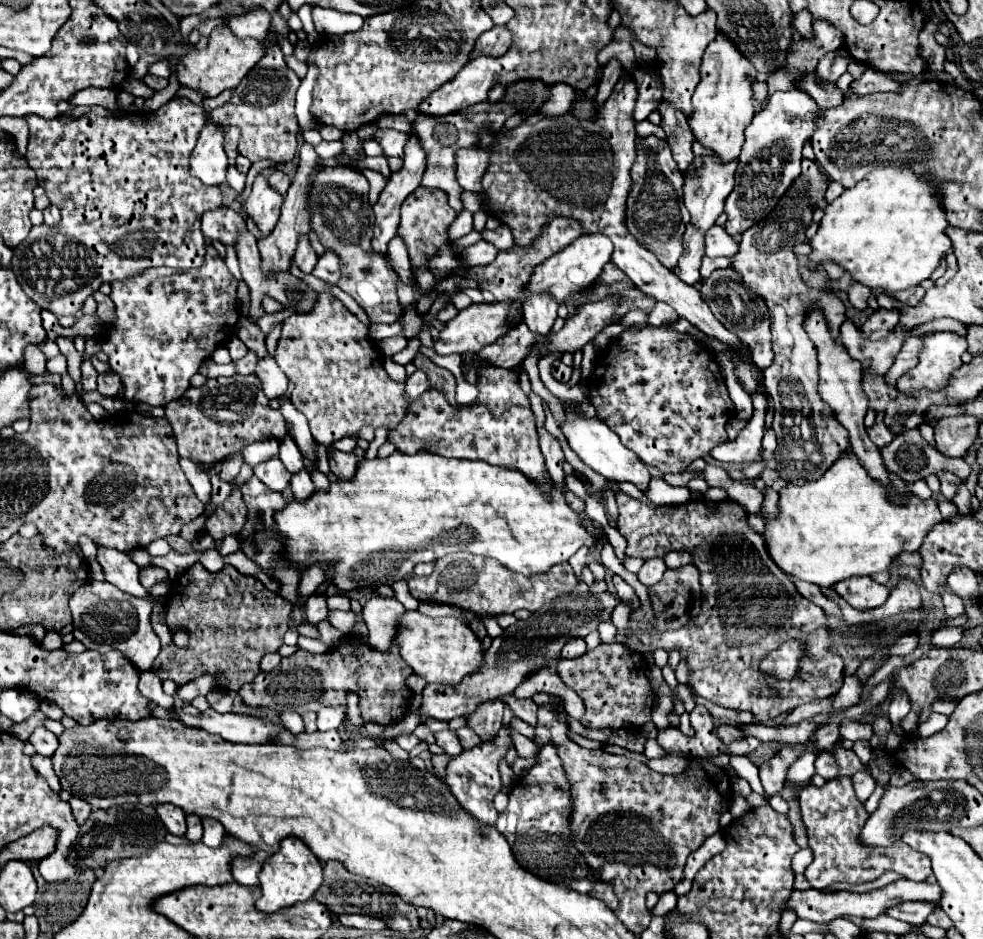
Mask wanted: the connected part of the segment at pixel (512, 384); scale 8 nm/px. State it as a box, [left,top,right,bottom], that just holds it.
[388,363,550,491]

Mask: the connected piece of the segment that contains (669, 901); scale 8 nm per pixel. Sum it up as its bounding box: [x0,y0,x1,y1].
[652,891,676,915]

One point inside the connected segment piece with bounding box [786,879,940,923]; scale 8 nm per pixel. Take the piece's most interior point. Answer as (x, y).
(819, 906)

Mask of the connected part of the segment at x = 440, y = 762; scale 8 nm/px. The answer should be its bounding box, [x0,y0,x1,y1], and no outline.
[432,754,452,781]

